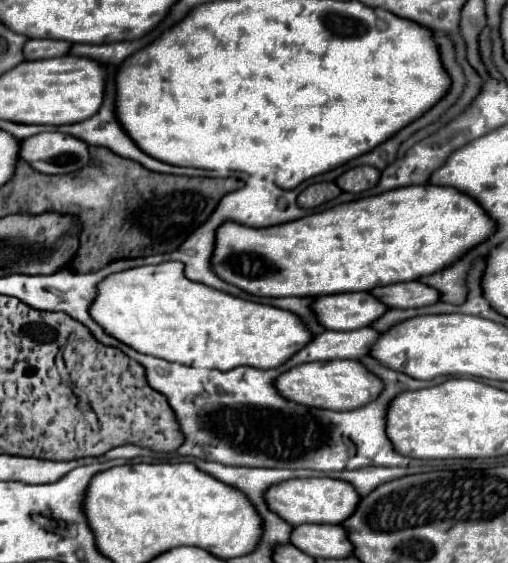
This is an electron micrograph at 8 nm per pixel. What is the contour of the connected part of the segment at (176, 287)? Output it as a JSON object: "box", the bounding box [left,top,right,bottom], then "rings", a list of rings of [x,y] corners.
{"box":[90,262,312,372],"rings":[[[182,262],[138,266],[106,276],[98,284],[98,298],[94,298],[94,302],[90,304],[90,316],[94,316],[94,320],[102,326],[102,330],[106,330],[106,334],[114,336],[116,340],[134,348],[140,354],[194,368],[214,368],[222,372],[238,366],[252,366],[262,370],[276,368],[312,340],[312,334],[306,330],[296,314],[274,306],[248,302],[226,292],[208,288],[204,284],[190,282],[184,276]]]}

